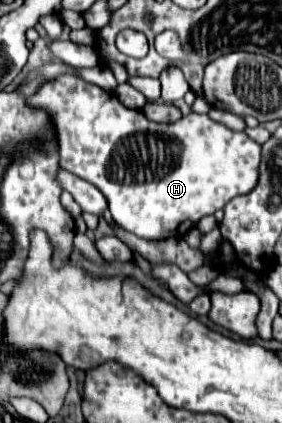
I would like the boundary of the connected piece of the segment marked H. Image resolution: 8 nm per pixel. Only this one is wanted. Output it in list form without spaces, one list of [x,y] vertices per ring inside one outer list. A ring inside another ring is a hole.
[[[57,76],[45,82],[39,92],[31,96],[31,104],[47,108],[55,120],[61,166],[97,186],[109,202],[113,220],[123,230],[133,232],[139,238],[183,238],[203,216],[215,214],[229,200],[251,192],[257,184],[261,146],[245,132],[235,132],[219,122],[213,122],[207,114],[191,112],[173,124],[159,124],[147,120],[147,116],[139,110],[125,108],[113,92],[75,76]]]

